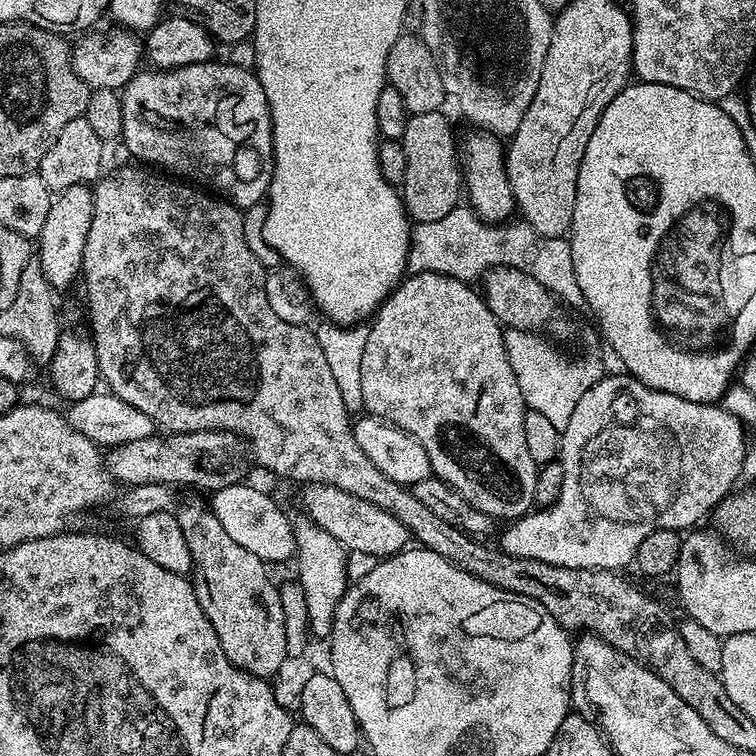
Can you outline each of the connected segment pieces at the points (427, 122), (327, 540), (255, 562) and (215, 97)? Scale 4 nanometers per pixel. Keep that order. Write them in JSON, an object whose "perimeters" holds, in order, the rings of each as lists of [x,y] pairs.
{"perimeters":[[[[443,111],[412,114],[409,115],[408,121],[406,122],[406,134],[402,141],[406,154],[406,172],[402,183],[402,199],[404,202],[404,209],[408,211],[409,217],[411,217],[416,224],[435,222],[438,218],[444,218],[446,214],[450,214],[452,210],[457,208],[462,200],[462,164],[458,159],[458,136],[456,140],[455,134],[452,133],[452,124],[444,115],[445,113]]],[[[307,518],[297,519],[294,524],[296,530],[295,563],[300,563],[299,584],[304,590],[306,598],[306,612],[308,614],[308,628],[317,641],[324,642],[331,637],[334,626],[334,614],[338,610],[338,602],[342,602],[344,591],[348,589],[349,553],[326,530],[319,528],[316,523]]],[[[192,500],[181,508],[177,507],[175,514],[178,526],[182,526],[182,534],[186,537],[186,546],[190,546],[191,575],[194,577],[198,606],[202,606],[202,614],[206,614],[210,626],[214,626],[214,634],[218,634],[218,642],[222,642],[226,658],[230,658],[234,666],[251,676],[274,677],[288,654],[280,589],[268,573],[269,565],[262,558],[258,558],[258,554],[250,554],[250,550],[238,546],[238,542],[234,542],[230,534],[226,534],[222,522],[214,518],[211,507],[205,501],[203,504],[200,500]]],[[[216,63],[191,64],[178,70],[137,71],[120,92],[124,131],[122,144],[128,147],[130,155],[140,159],[137,161],[173,177],[195,182],[227,198],[237,208],[249,210],[267,197],[272,181],[274,142],[270,106],[266,90],[262,90],[255,71],[248,69],[247,72],[236,64]]]]}

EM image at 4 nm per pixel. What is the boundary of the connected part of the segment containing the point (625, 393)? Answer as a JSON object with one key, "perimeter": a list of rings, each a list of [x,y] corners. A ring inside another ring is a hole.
{"perimeter":[[[619,374],[620,376],[605,375],[600,381],[599,390],[593,391],[590,398],[585,399],[580,407],[570,414],[570,422],[559,433],[560,449],[558,461],[562,466],[565,478],[562,481],[561,496],[553,504],[543,510],[533,510],[527,516],[521,516],[509,523],[508,528],[501,534],[498,547],[506,554],[514,558],[534,558],[538,562],[550,562],[554,566],[566,566],[567,568],[607,568],[609,570],[624,570],[627,564],[631,565],[636,559],[638,546],[642,546],[642,538],[646,534],[654,534],[659,528],[674,528],[677,530],[692,530],[704,515],[711,513],[728,496],[729,492],[737,487],[744,471],[744,459],[748,453],[749,437],[746,435],[744,423],[734,414],[727,412],[719,403],[699,404],[690,402],[686,398],[678,398],[674,394],[659,392],[653,388],[647,388],[641,380],[635,380],[633,376]],[[620,388],[620,396],[624,400],[632,400],[636,396],[636,408],[639,411],[636,420],[626,420],[618,413],[618,404],[608,392],[616,392]]]}

